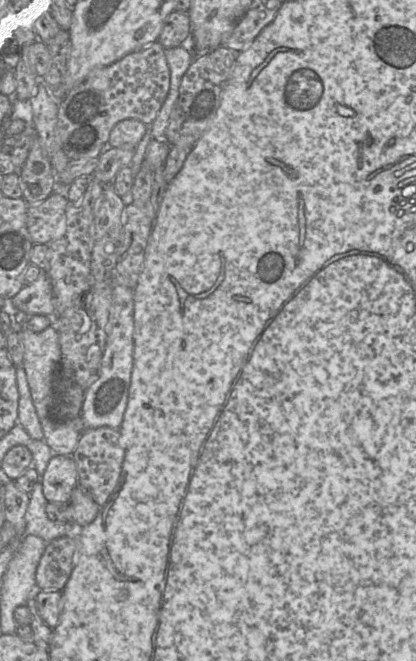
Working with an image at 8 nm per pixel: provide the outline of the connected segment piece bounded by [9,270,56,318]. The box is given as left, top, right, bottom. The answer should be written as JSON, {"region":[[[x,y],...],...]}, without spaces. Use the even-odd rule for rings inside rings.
{"region":[[[42,271],[36,281],[23,288],[9,301],[11,308],[28,315],[46,315],[56,318],[52,284],[47,272]]]}

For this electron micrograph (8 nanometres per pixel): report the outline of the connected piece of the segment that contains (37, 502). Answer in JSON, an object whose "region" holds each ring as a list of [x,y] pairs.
{"region":[[[39,481],[30,494],[30,501],[26,511],[25,535],[35,535],[46,542],[64,536],[76,536],[74,523],[56,523],[46,514],[48,500],[43,495],[43,486]]]}

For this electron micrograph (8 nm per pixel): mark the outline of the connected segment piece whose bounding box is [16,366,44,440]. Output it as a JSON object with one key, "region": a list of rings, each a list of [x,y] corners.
{"region":[[[23,366],[16,367],[16,379],[19,392],[17,422],[36,440],[43,440],[44,434],[36,408],[32,401],[30,388]]]}

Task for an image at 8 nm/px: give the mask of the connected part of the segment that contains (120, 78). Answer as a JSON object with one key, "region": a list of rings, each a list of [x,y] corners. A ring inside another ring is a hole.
{"region":[[[159,41],[93,70],[59,102],[57,125],[64,153],[70,160],[99,157],[108,146],[109,134],[118,122],[131,118],[150,126],[167,97],[169,86],[170,69],[165,48]]]}

